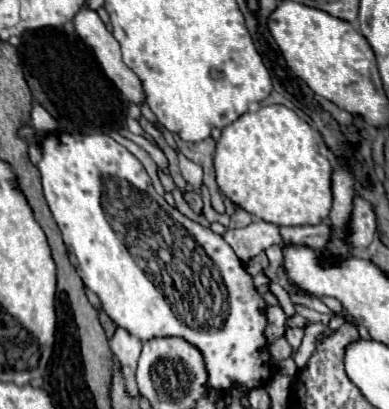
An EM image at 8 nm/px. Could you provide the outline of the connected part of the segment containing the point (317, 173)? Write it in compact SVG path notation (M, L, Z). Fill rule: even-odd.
M274 104L262 106L256 112L242 114L236 122L222 130L214 152L216 182L220 192L230 198L236 206L250 212L252 216L276 224L276 226L300 226L300 224L320 224L330 212L330 170L332 154L328 152L324 140L316 130L312 130L294 110Z

